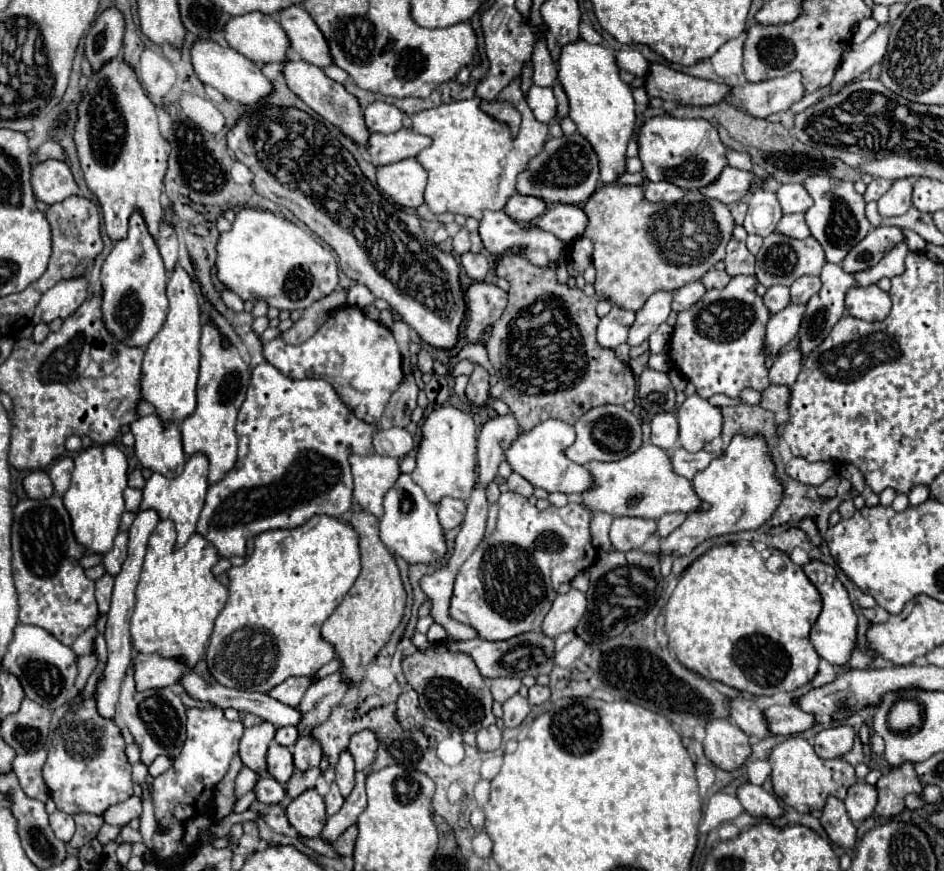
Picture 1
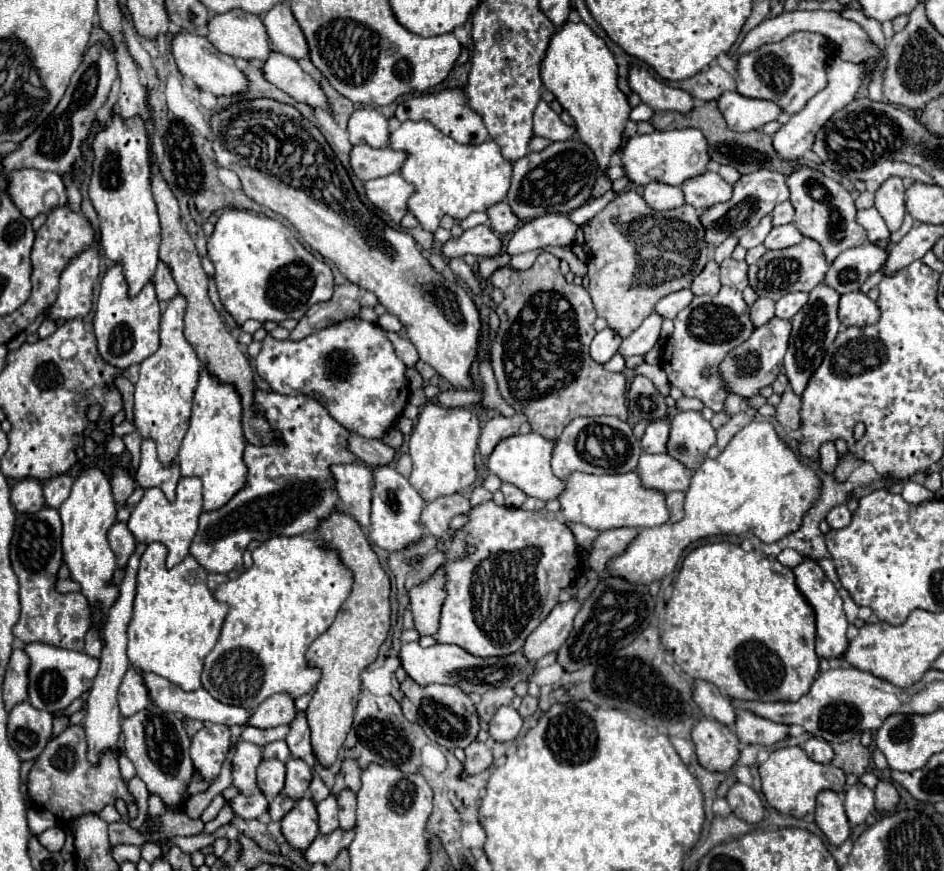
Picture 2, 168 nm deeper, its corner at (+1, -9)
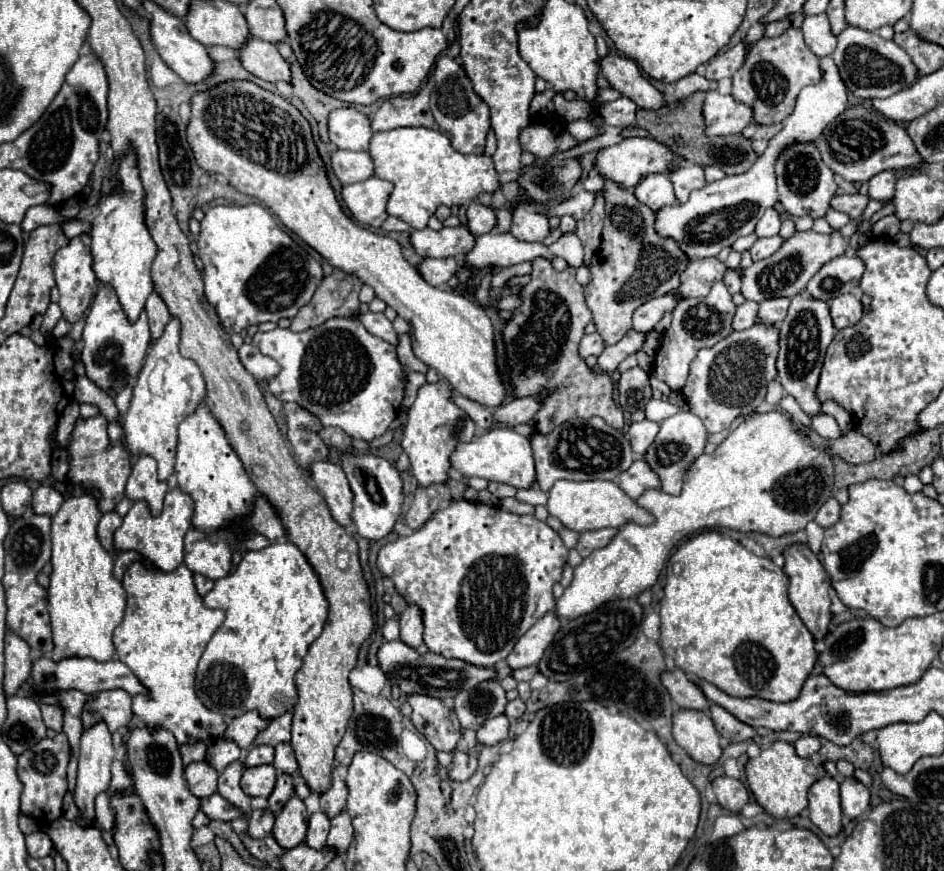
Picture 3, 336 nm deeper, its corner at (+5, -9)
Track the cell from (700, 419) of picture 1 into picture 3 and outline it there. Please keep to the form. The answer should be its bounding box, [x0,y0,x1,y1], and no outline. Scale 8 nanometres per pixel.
[644,410,706,494]

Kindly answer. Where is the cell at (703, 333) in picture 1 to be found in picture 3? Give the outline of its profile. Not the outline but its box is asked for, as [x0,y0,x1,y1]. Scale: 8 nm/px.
[654,282,734,390]

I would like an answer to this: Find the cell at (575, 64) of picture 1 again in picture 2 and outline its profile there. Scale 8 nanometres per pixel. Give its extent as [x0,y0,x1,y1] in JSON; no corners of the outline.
[542,22,630,198]

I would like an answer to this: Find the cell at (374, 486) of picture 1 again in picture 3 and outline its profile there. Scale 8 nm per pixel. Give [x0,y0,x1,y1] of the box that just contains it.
[310,462,352,526]

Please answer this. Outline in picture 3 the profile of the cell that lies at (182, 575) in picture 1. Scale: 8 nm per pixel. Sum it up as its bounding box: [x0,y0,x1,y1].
[112,562,226,746]

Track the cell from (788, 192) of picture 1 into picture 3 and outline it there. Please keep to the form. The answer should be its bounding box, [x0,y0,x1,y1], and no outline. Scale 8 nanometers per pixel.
[756,208,780,236]

